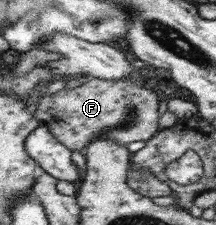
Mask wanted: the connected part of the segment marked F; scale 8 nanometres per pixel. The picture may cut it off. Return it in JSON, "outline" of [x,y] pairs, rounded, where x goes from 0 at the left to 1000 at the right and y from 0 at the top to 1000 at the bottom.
{"outline":[[[648,333],[574,351],[458,351],[431,342],[338,396],[273,400],[245,422],[185,422],[148,507],[190,560],[208,560],[310,662],[361,667],[389,689],[389,653],[417,618],[468,604],[514,613],[565,649],[616,627],[676,631],[727,569],[731,440],[671,391],[681,351]]]}

